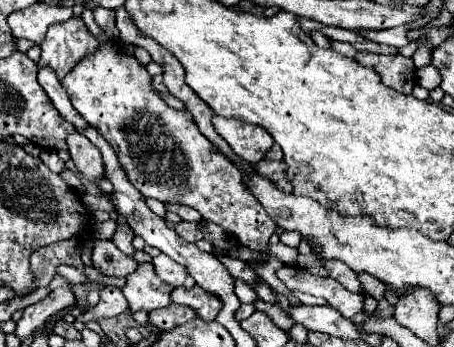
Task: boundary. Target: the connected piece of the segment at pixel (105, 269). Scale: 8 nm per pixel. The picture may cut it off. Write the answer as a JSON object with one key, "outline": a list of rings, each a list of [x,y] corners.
{"outline":[[[97,240],[91,258],[93,266],[107,276],[127,276],[137,268],[137,262],[125,256],[111,240]]]}

